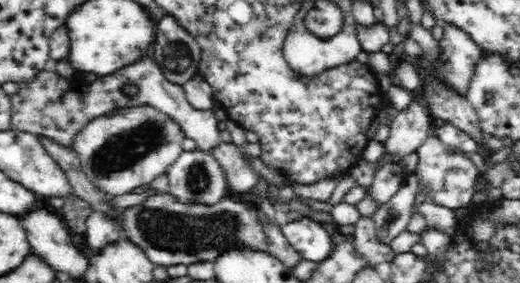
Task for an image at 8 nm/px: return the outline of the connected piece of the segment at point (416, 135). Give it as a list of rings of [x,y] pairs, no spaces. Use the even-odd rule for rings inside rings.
[[[412,98],[411,103],[396,113],[385,141],[385,149],[393,151],[398,161],[403,156],[414,153],[431,136],[430,118],[430,110],[424,103]]]

